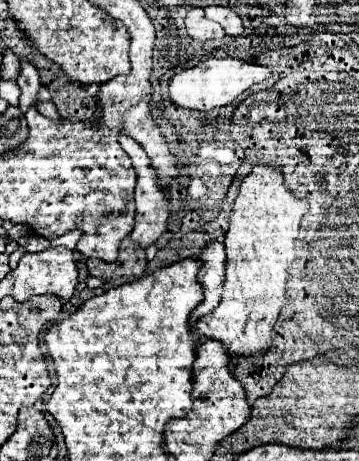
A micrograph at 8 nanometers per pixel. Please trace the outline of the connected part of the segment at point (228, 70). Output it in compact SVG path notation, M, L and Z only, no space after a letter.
M209 58L205 62L199 62L193 68L187 68L187 70L181 70L179 74L175 74L173 80L169 82L169 96L171 96L173 104L177 104L177 106L207 112L211 108L231 104L247 88L251 88L257 82L267 80L269 76L271 76L271 70L267 66L261 66L255 62L245 62L245 60L237 60L237 58Z

